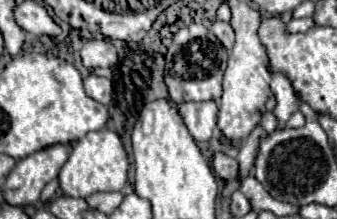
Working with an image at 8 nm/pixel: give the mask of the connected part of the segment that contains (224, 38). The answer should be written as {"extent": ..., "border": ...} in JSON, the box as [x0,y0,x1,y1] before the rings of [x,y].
{"extent":[210,20,234,50],"border":[[[216,20],[216,22],[210,26],[210,30],[216,34],[216,38],[224,44],[226,50],[230,50],[230,48],[234,46],[234,30],[232,30],[230,22],[220,22],[220,20]]]}

